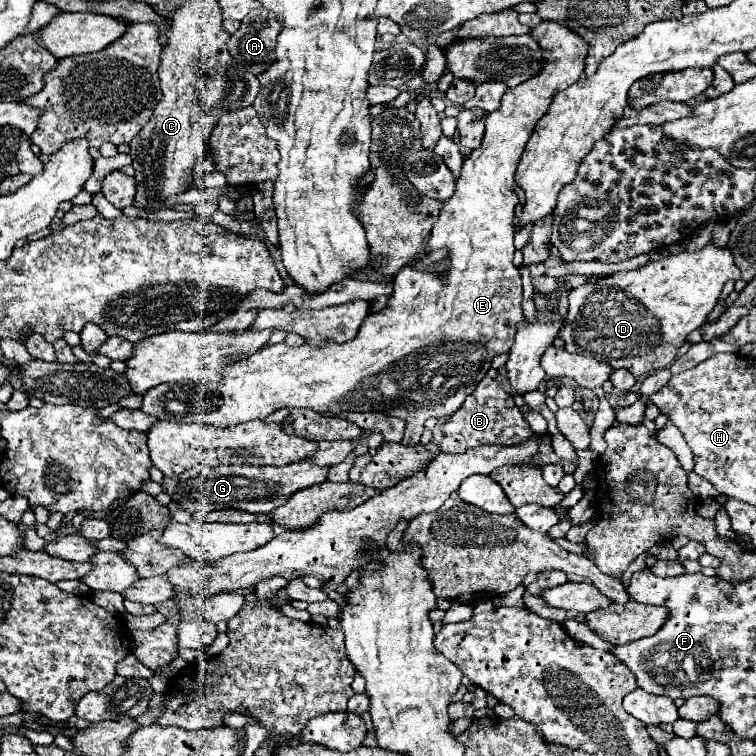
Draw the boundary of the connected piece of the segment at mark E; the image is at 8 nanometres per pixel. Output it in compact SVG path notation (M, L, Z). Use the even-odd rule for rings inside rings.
M541 21L531 29L531 37L543 49L543 69L537 77L511 87L501 99L501 107L487 115L487 129L481 143L481 149L473 151L461 169L457 189L449 201L443 201L441 215L433 225L429 245L433 249L447 247L451 253L449 269L445 277L437 273L421 273L413 267L401 269L393 279L393 295L383 311L367 317L365 325L355 339L343 345L325 345L325 347L287 347L285 343L273 347L261 347L249 359L243 359L235 365L227 365L221 371L221 379L215 383L165 383L153 387L145 393L141 409L147 415L169 421L185 421L197 425L215 425L231 427L247 423L253 419L265 419L277 409L311 409L323 417L335 417L345 411L375 411L407 421L407 435L411 435L413 445L419 443L423 433L423 423L429 417L447 417L461 409L467 395L473 393L477 383L485 377L491 367L491 359L499 353L507 353L513 345L513 333L523 321L523 285L519 269L513 265L513 217L517 195L513 193L515 169L521 153L537 125L537 121L549 109L557 91L573 85L585 69L587 43L577 37L577 33L555 21Z

